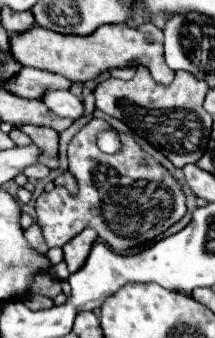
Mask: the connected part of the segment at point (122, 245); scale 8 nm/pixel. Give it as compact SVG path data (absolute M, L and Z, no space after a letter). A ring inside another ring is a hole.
M91 119L91 121L89 121L89 123L87 123L87 125L85 125L85 127L83 127L83 129L81 129L81 131L79 131L79 133L77 133L77 135L75 135L73 139L71 139L71 143L69 143L69 171L71 171L71 173L75 175L75 179L77 179L77 183L79 183L79 191L77 191L75 195L71 195L71 193L69 193L69 191L67 191L64 187L56 186L53 190L49 192L43 192L41 195L39 195L39 199L37 199L37 203L35 203L35 211L37 211L37 223L39 223L41 231L43 231L43 237L45 237L45 243L47 243L49 247L63 247L63 245L65 245L65 243L67 243L69 239L73 239L75 235L79 235L79 233L81 233L81 231L83 231L85 227L91 227L91 229L95 229L95 231L97 231L99 239L101 239L101 241L103 241L105 245L109 245L109 247L111 247L113 251L117 251L117 253L125 253L125 251L129 251L129 249L135 249L135 247L143 247L143 245L151 243L151 241L153 241L155 237L159 237L159 235L161 235L163 231L167 231L167 229L169 229L169 227L171 227L173 223L177 223L177 221L179 221L179 219L181 219L181 217L185 215L185 211L187 211L187 207L185 207L185 195L183 195L183 191L181 191L181 185L179 185L179 183L175 181L175 177L173 177L173 175L171 175L171 173L169 173L169 171L167 171L167 169L165 169L163 165L159 165L159 163L157 163L157 161L155 161L155 159L153 159L151 155L147 155L147 153L145 153L145 151L143 151L143 149L141 149L141 147L139 147L139 145L137 145L137 143L135 143L135 141L133 141L133 139L131 139L129 135L121 135L121 139L125 139L125 151L119 151L117 155L105 155L105 153L101 153L101 151L99 151L99 147L97 147L97 131L101 131L101 127L109 127L109 125L107 125L107 121L103 121L103 119ZM141 157L147 157L147 159L153 159L153 167L149 167L149 163L147 163L147 165L139 163L139 159L141 159Z

